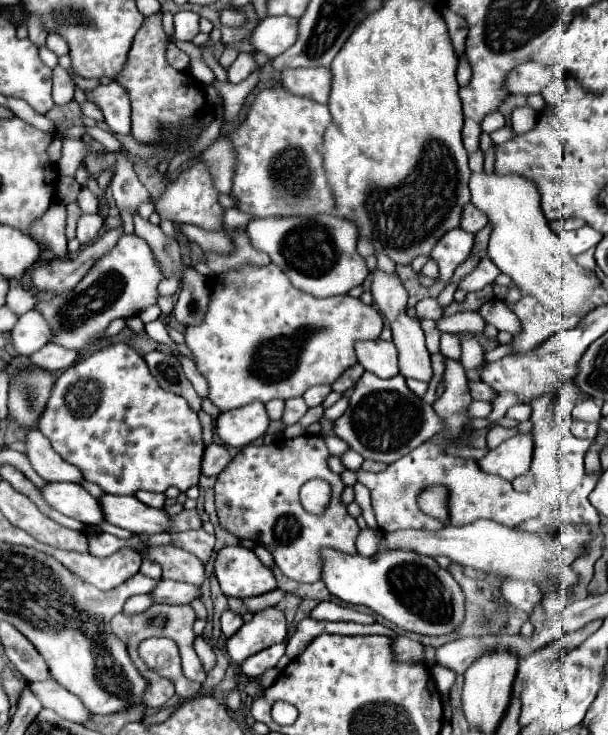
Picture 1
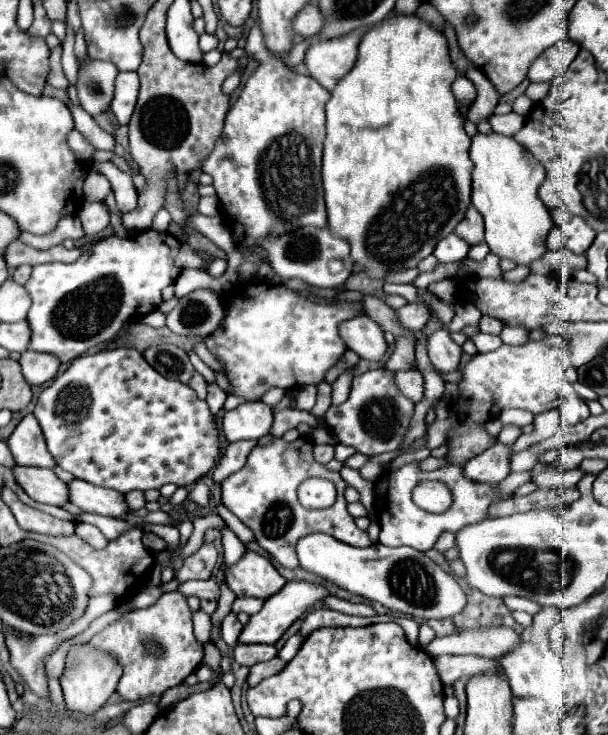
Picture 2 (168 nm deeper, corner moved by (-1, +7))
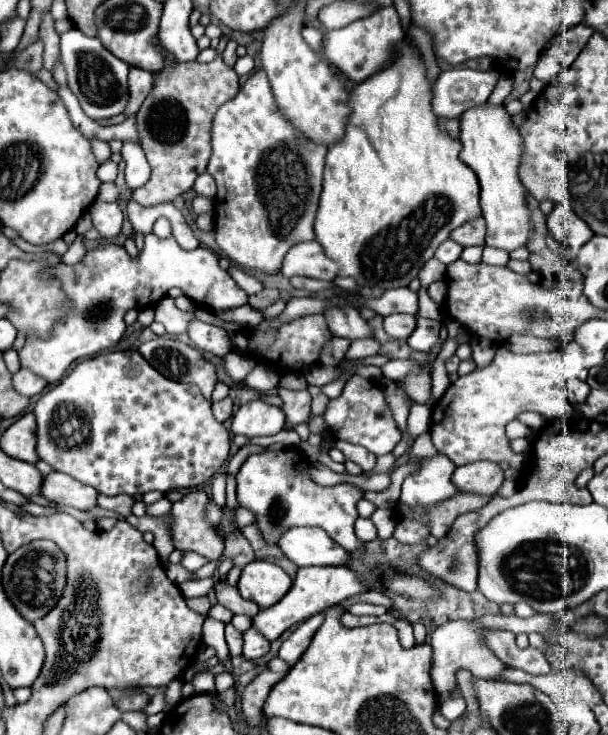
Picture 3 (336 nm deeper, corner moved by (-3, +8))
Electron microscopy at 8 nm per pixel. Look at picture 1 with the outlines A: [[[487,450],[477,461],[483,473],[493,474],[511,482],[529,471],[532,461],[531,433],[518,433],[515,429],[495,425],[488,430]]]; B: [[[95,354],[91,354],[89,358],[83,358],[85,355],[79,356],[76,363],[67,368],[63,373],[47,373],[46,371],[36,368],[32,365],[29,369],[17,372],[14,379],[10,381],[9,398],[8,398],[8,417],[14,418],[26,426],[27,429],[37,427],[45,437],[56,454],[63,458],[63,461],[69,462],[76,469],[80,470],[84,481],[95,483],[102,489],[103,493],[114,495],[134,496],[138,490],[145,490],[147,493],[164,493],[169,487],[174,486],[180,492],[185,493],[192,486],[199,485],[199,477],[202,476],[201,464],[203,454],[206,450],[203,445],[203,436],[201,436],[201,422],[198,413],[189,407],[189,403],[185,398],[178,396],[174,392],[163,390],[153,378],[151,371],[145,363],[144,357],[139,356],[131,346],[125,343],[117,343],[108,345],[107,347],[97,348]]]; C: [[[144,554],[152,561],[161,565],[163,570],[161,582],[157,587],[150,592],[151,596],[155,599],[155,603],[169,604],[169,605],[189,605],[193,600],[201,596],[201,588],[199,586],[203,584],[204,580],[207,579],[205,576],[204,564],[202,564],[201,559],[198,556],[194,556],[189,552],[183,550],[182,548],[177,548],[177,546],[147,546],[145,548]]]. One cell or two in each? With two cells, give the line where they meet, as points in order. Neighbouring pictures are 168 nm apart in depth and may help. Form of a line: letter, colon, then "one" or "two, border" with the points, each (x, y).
A: two, border (518, 433), (501, 441), (489, 450)
B: two, border (57, 374), (43, 410), (35, 424), (36, 426)
C: two, border (162, 579), (193, 583), (198, 586)

